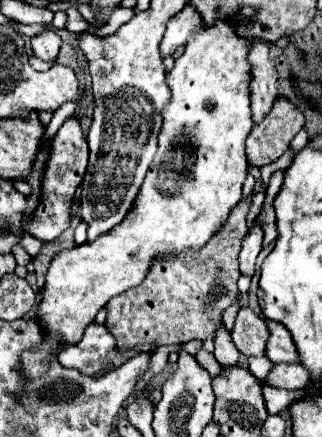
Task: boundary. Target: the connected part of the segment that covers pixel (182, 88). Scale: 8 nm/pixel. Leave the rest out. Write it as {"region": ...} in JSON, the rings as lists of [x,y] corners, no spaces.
{"region":[[[219,22],[201,32],[201,36],[193,36],[193,40],[189,40],[185,46],[185,52],[175,60],[173,70],[167,74],[171,100],[163,110],[159,148],[135,198],[133,214],[127,214],[125,220],[117,224],[117,228],[103,234],[95,242],[85,242],[71,250],[61,250],[51,260],[47,280],[41,290],[41,302],[37,304],[33,316],[43,332],[43,340],[21,354],[21,372],[25,376],[41,378],[49,368],[53,356],[57,356],[61,348],[77,344],[85,328],[113,296],[141,284],[143,276],[149,272],[151,262],[159,254],[177,254],[187,248],[201,248],[225,222],[229,210],[243,198],[241,188],[247,176],[245,140],[253,128],[247,52],[249,42],[239,38],[229,22]]]}

